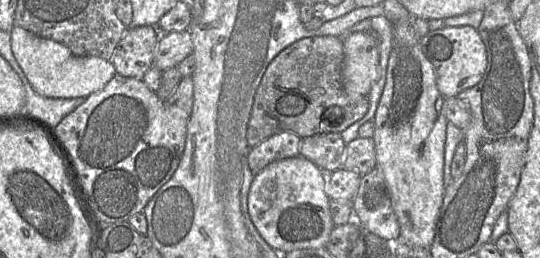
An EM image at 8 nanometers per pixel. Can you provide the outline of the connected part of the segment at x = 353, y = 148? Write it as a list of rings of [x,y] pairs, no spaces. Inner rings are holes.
[[[356,138],[347,144],[343,168],[366,175],[377,168],[373,138]]]

